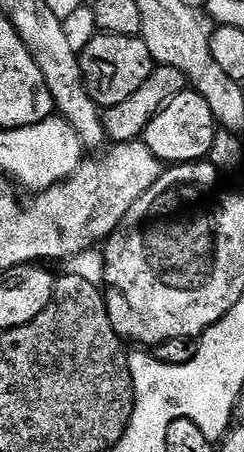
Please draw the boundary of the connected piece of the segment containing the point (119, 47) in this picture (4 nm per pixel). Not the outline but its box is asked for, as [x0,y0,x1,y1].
[78,34,153,107]

